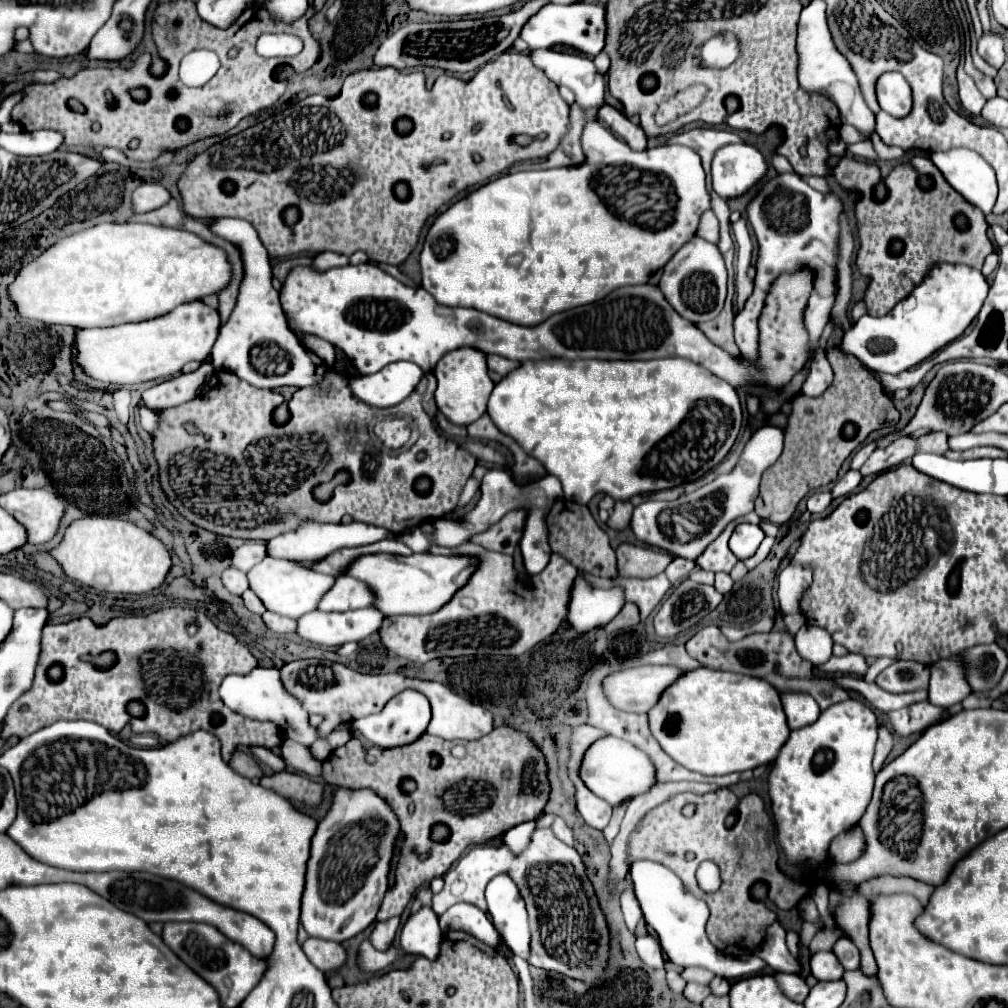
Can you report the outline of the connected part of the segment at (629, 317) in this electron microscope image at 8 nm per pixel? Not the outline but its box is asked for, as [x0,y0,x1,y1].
[280,262,814,390]

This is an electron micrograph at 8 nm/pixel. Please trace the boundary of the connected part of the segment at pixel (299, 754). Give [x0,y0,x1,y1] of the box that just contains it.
[282,740,322,776]

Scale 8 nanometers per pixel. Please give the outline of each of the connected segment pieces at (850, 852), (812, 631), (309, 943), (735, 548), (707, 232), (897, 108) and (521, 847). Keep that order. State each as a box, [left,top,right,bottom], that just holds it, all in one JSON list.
[[828,826,864,862],[796,624,832,666],[302,938,346,974],[730,524,764,560],[698,210,720,244],[878,72,912,118],[502,820,536,852]]

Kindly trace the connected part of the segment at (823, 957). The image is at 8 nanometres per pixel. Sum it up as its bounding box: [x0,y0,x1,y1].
[810,952,844,980]

